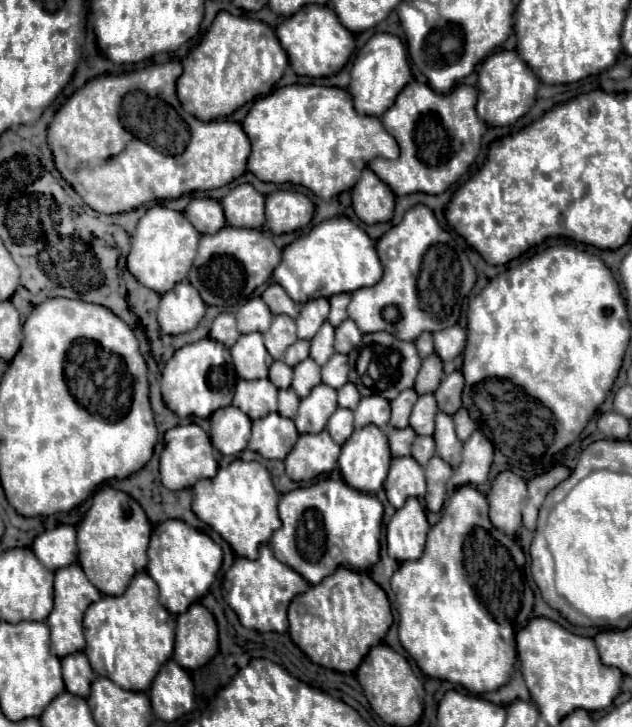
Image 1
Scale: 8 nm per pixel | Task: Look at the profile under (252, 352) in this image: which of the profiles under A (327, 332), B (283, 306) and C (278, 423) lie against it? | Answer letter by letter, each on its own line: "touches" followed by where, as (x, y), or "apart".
A: apart
B: apart
C: apart

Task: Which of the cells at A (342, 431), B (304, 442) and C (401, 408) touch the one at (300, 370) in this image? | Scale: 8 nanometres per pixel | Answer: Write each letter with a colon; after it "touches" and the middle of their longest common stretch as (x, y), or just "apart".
A: apart
B: apart
C: apart

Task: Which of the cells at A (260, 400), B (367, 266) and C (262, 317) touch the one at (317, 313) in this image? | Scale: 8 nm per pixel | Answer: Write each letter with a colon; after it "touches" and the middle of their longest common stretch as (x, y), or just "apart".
A: apart
B: touches (314, 298)
C: apart

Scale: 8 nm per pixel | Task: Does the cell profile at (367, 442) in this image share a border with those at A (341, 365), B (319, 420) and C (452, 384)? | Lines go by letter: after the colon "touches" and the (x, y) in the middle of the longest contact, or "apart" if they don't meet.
A: apart
B: apart
C: apart

